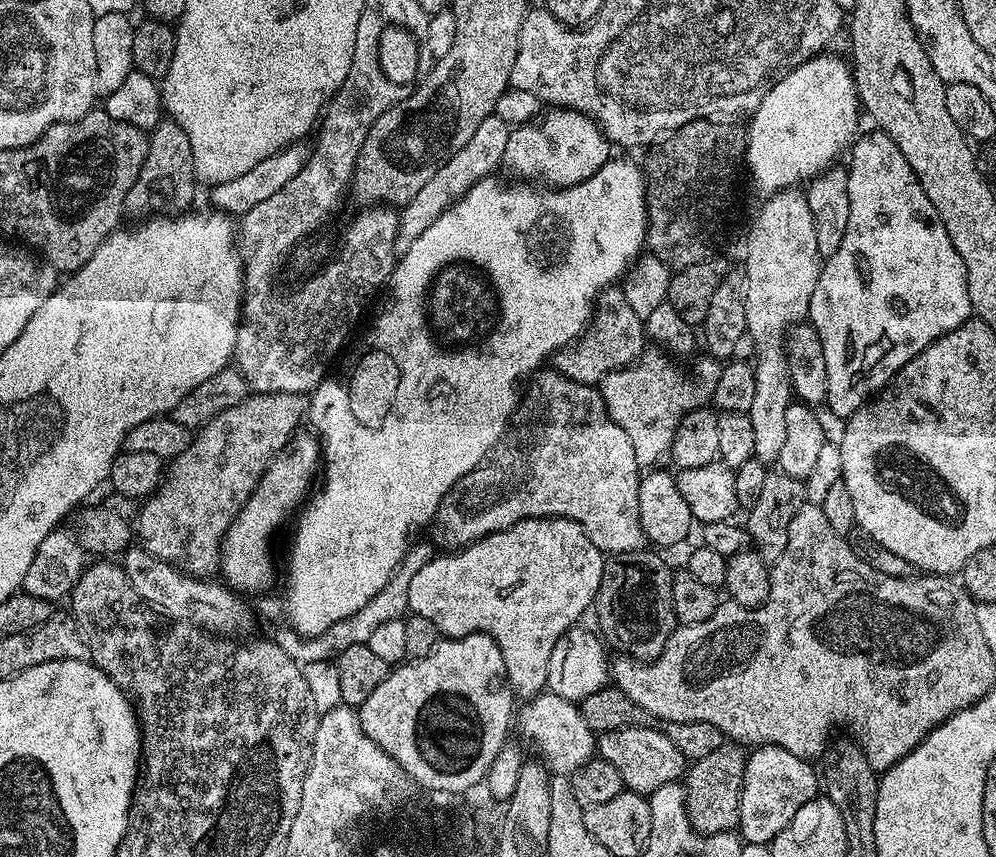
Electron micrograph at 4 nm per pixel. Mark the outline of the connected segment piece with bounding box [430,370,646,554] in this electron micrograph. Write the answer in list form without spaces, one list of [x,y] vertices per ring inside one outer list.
[[[555,370],[544,371],[537,371],[527,381],[526,387],[523,389],[516,405],[516,412],[512,416],[512,422],[509,424],[503,440],[496,445],[488,459],[474,470],[470,470],[470,474],[466,474],[461,478],[442,498],[442,502],[436,511],[434,527],[431,529],[433,532],[430,535],[433,541],[438,542],[441,549],[467,548],[474,540],[481,540],[484,536],[506,530],[510,526],[517,524],[519,520],[529,520],[539,516],[561,516],[567,520],[578,522],[578,526],[582,526],[582,530],[586,530],[590,542],[594,542],[594,546],[598,546],[600,551],[605,554],[638,552],[645,547],[644,531],[638,518],[638,486],[640,485],[642,469],[640,463],[634,458],[634,446],[630,446],[630,438],[626,438],[626,430],[622,430],[622,426],[618,426],[610,419],[607,410],[604,409],[604,399],[600,397],[599,391],[593,385],[579,384]]]

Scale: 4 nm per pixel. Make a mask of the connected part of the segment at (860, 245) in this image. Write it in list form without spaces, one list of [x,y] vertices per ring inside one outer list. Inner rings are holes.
[[[872,130],[869,136],[862,136],[851,145],[852,161],[847,161],[846,164],[850,194],[850,222],[846,222],[846,234],[842,234],[842,246],[838,246],[838,250],[834,250],[834,254],[823,261],[818,286],[814,286],[807,315],[813,330],[822,342],[822,354],[826,358],[828,375],[826,407],[834,414],[845,418],[853,416],[863,404],[867,404],[881,388],[889,384],[896,372],[902,370],[902,366],[906,366],[906,362],[913,360],[918,353],[926,350],[926,346],[930,346],[950,330],[962,327],[973,315],[966,282],[966,266],[962,266],[962,258],[958,258],[958,250],[954,250],[954,242],[950,242],[950,234],[946,234],[946,226],[942,226],[942,218],[938,218],[938,210],[934,210],[930,198],[926,198],[926,190],[922,190],[914,170],[910,170],[910,162],[902,158],[902,150],[898,150],[898,146],[885,132]]]

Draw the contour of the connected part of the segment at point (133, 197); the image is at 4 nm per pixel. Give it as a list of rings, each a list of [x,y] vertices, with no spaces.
[[[161,119],[148,136],[146,162],[142,162],[142,170],[134,186],[130,186],[130,194],[126,194],[125,209],[140,216],[136,218],[144,218],[149,214],[183,214],[193,207],[196,187],[194,150],[190,150],[190,138],[186,138],[186,130],[182,130],[182,126],[178,126],[174,119]]]

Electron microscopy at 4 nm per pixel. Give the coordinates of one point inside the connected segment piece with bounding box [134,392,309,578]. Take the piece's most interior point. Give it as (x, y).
(184, 522)

